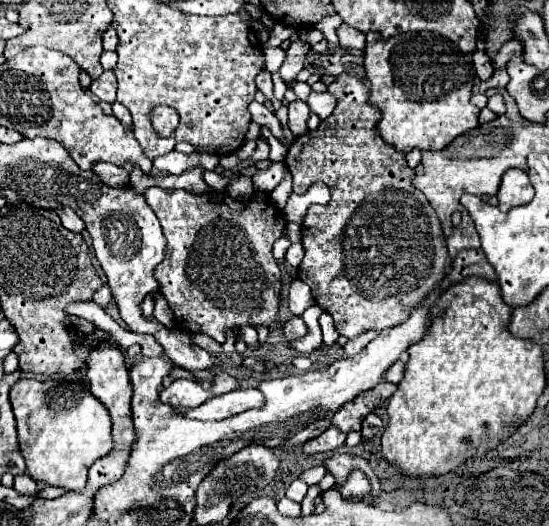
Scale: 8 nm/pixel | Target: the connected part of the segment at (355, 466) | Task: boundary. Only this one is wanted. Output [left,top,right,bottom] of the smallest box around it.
[325,454,381,498]

